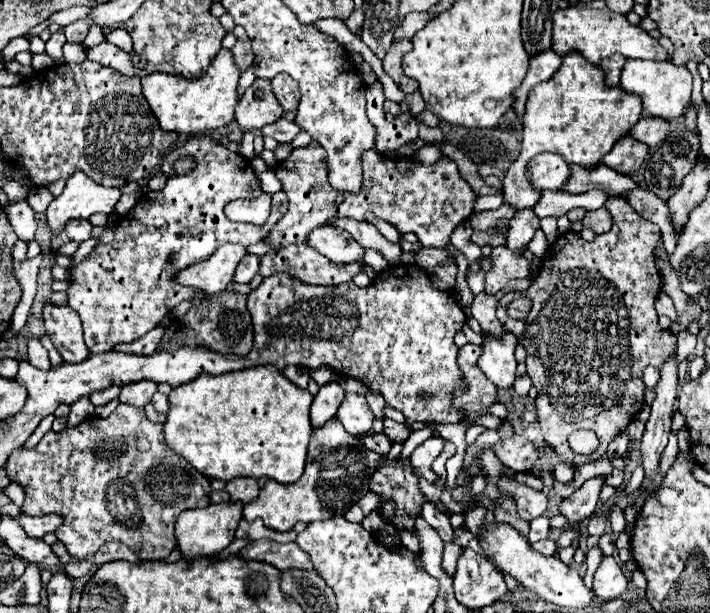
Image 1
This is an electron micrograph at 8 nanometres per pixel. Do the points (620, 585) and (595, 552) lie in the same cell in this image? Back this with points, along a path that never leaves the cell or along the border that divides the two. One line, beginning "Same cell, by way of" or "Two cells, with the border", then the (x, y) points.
Two cells, with the border (593, 590), (594, 573), (596, 573), (596, 569), (600, 567), (600, 563), (602, 563), (602, 559), (604, 558)

